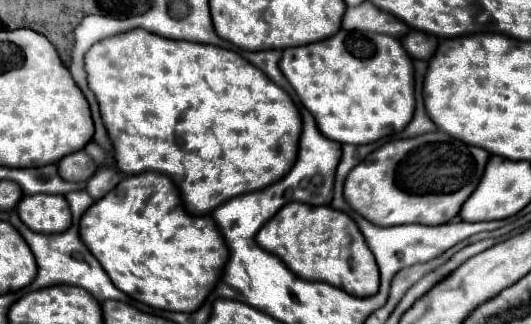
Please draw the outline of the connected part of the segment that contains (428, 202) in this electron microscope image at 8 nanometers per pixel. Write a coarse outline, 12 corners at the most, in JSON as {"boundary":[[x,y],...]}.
{"boundary":[[446,132],[390,140],[344,184],[376,226],[444,224],[490,154]]}

